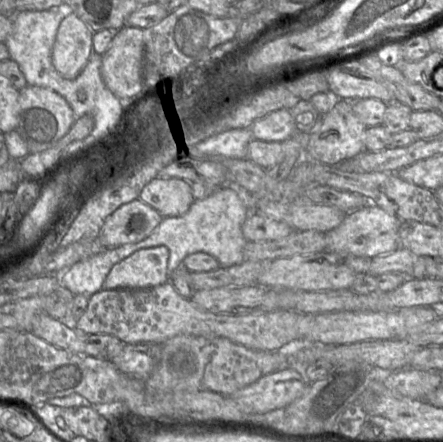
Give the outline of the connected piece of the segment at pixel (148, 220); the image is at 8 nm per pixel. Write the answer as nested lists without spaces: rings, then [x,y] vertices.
[[[140,199],[121,205],[110,214],[98,235],[105,249],[137,243],[148,237],[164,217]]]

